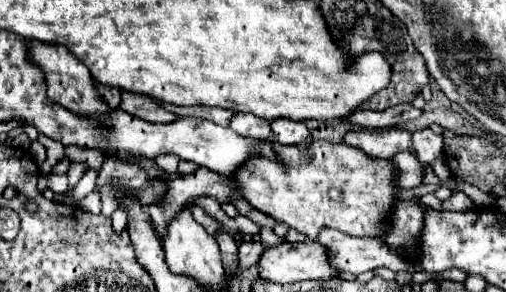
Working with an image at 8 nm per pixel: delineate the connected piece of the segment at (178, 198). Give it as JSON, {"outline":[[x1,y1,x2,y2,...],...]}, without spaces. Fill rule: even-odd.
{"outline":[[199,167,197,171,183,175,183,173,167,173,169,191,165,193,165,199,161,203,151,203,147,207,149,215,153,217,153,225,157,229,157,235,163,237,167,231,167,221,187,203,195,197,215,197,219,203,225,203,229,195,233,193,229,179,223,175,217,175,213,171,205,171,205,167]]}

